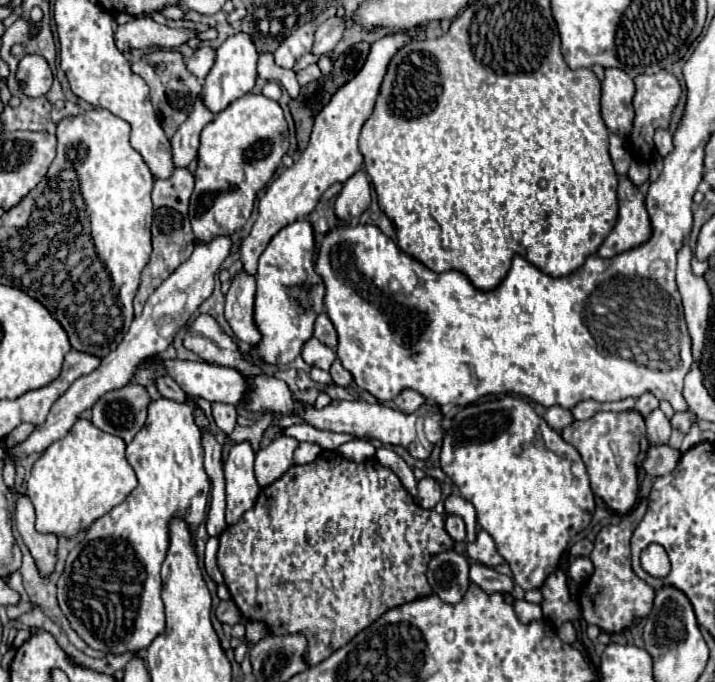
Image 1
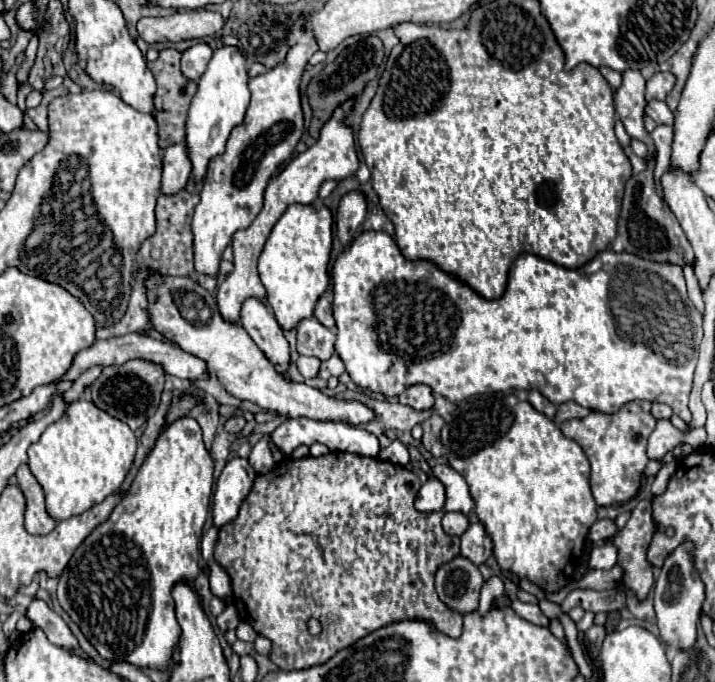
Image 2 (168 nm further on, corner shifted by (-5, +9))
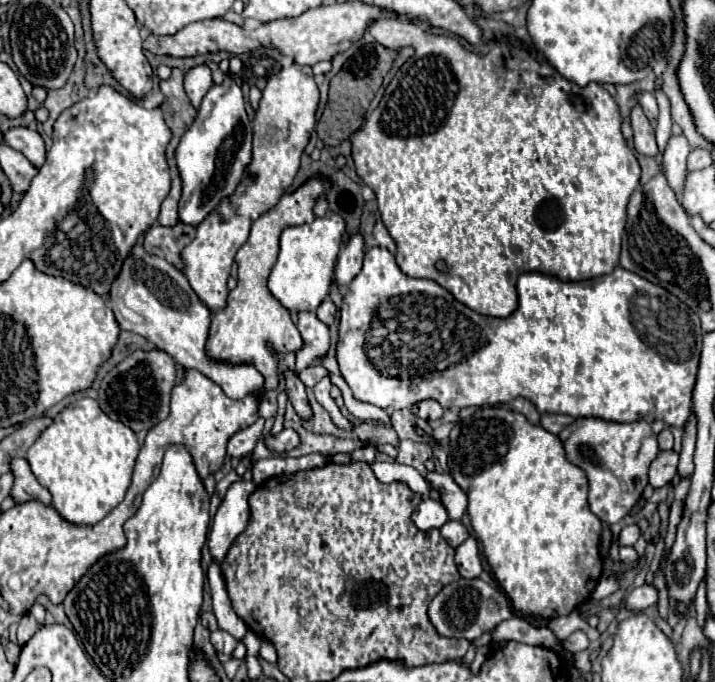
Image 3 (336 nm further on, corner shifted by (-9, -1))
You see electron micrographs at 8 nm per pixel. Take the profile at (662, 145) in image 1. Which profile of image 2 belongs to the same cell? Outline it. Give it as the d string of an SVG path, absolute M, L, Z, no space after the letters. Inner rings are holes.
M649 102L645 112L655 120L655 124L673 124L673 112L667 108L665 102Z

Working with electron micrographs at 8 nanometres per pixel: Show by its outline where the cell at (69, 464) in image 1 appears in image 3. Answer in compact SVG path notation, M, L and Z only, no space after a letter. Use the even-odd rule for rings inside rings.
M79 398L53 418L29 446L25 458L37 482L53 494L57 512L73 524L89 526L103 520L123 500L137 454L139 442L129 426L107 418L97 400Z

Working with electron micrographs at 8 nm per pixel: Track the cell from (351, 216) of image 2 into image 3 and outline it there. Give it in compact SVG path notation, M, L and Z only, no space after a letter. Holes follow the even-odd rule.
M357 234L351 236L351 240L339 252L335 264L335 276L333 276L337 288L345 288L359 274L361 262L363 262L363 238L361 234Z

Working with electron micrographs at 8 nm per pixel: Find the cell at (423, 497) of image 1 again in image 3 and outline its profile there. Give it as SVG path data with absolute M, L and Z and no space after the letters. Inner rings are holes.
M425 498L413 512L411 520L415 522L415 526L419 530L431 530L431 528L441 528L449 518L447 518L447 510L439 500L433 498Z

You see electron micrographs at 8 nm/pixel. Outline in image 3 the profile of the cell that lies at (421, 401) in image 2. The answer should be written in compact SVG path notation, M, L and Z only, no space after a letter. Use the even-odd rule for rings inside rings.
M423 400L413 406L413 412L425 420L439 420L443 416L443 408L437 400Z

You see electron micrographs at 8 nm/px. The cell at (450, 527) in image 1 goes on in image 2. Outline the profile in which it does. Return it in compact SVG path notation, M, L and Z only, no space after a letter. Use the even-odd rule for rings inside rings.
M445 512L443 516L443 530L447 534L453 534L453 536L461 536L469 526L469 520L467 516L459 514L459 512Z

